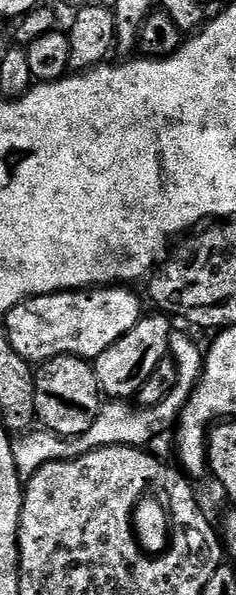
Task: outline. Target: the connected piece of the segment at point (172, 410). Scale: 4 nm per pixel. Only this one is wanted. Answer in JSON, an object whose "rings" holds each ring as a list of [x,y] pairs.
{"rings":[[[175,332],[169,338],[169,354],[177,361],[177,383],[175,388],[159,404],[138,408],[125,400],[113,400],[102,405],[101,413],[97,415],[95,424],[87,428],[78,438],[60,438],[44,428],[34,429],[26,433],[22,442],[16,443],[17,467],[22,479],[28,478],[39,468],[43,468],[48,462],[63,462],[75,458],[87,450],[98,450],[101,446],[140,446],[148,447],[152,438],[157,438],[165,429],[172,427],[181,417],[181,409],[187,404],[187,400],[193,394],[193,389],[201,380],[201,373],[205,367],[205,356],[202,347],[197,347],[193,338],[181,332]]]}

